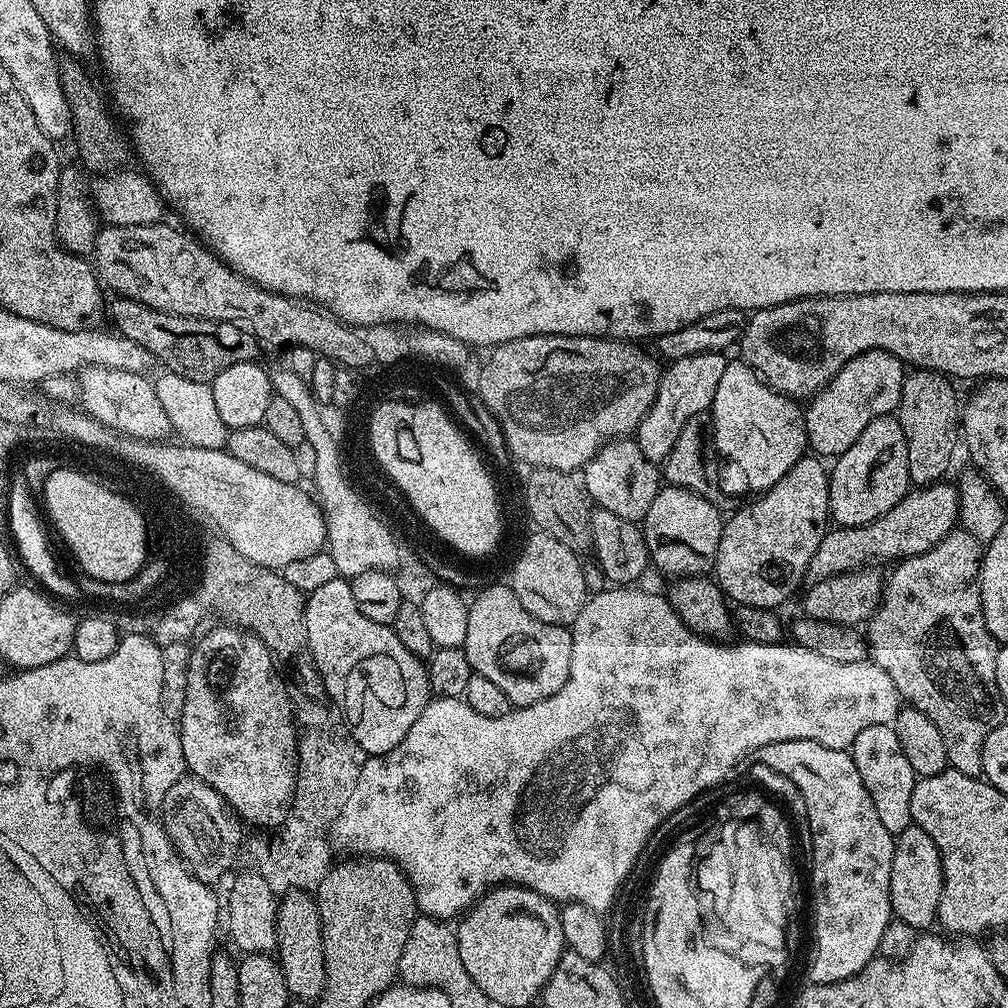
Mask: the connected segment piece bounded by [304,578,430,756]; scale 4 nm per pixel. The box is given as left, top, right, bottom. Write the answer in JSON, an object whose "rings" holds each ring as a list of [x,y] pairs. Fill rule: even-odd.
{"rings":[[[335,579],[324,580],[312,593],[307,593],[304,602],[304,625],[308,650],[314,656],[318,670],[322,672],[327,699],[337,709],[340,707],[344,711],[342,719],[348,725],[353,742],[366,750],[369,756],[381,756],[394,750],[394,746],[398,746],[398,742],[406,738],[406,730],[410,730],[410,726],[418,722],[418,714],[422,714],[428,704],[428,669],[425,661],[410,654],[410,650],[406,650],[406,646],[398,642],[398,634],[394,634],[391,626],[374,622],[358,610],[358,602],[354,602],[352,586],[347,579]]]}

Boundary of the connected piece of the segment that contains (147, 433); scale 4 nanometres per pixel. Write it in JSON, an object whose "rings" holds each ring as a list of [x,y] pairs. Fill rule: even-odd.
{"rings":[[[81,368],[78,373],[81,399],[86,398],[86,410],[102,426],[109,428],[111,432],[119,432],[122,436],[130,436],[133,440],[150,440],[164,442],[173,435],[170,426],[170,418],[166,418],[166,410],[162,402],[158,402],[155,383],[147,380],[147,375],[139,372],[127,372],[126,370],[110,370],[109,368]]]}

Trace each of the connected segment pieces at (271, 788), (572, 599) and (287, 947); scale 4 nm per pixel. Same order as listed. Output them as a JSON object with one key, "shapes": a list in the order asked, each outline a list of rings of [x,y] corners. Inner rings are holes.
{"shapes":[[[[214,626],[200,648],[191,646],[188,654],[184,700],[179,705],[185,715],[178,721],[185,769],[196,779],[220,788],[248,819],[260,823],[280,820],[292,790],[292,728],[288,706],[276,681],[278,668],[272,653],[258,637]]],[[[536,536],[528,544],[519,567],[510,568],[510,576],[510,586],[518,602],[522,602],[522,606],[542,622],[571,626],[590,595],[582,574],[581,557],[558,542],[558,538]]],[[[288,890],[276,905],[276,952],[289,997],[316,1002],[324,995],[326,958],[322,946],[322,918],[307,891]],[[285,895],[285,896],[284,896]]]]}

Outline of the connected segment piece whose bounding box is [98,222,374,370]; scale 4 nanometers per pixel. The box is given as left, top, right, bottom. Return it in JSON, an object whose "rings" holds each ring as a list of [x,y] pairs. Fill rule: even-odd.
{"rings":[[[167,222],[150,225],[109,226],[98,236],[100,239],[100,271],[104,273],[106,289],[116,291],[117,297],[142,302],[142,306],[159,312],[169,312],[190,318],[202,318],[214,322],[241,325],[245,332],[264,344],[289,344],[292,348],[309,348],[317,357],[331,360],[341,369],[355,370],[373,363],[373,346],[366,342],[355,327],[308,302],[294,300],[290,296],[279,296],[259,288],[251,280],[245,279],[229,268],[212,250],[206,247],[195,235],[187,231],[179,232]]]}

